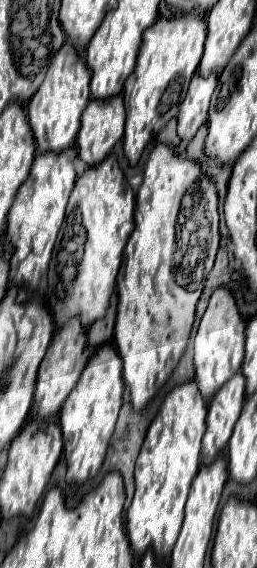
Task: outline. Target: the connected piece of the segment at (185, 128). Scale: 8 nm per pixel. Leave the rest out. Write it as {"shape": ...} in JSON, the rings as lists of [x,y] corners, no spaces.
{"shape":[[[195,72],[195,76],[191,78],[187,96],[181,102],[179,116],[177,116],[177,120],[179,120],[177,132],[181,138],[179,152],[181,154],[185,152],[185,146],[189,144],[189,140],[195,136],[197,128],[207,122],[209,100],[211,100],[215,86],[217,86],[217,74],[215,72],[211,72],[211,76],[199,76],[199,72]]]}

